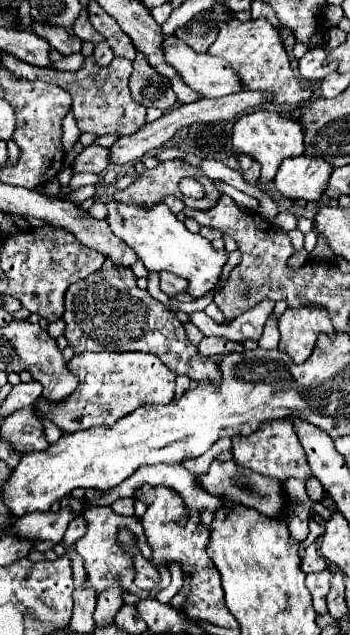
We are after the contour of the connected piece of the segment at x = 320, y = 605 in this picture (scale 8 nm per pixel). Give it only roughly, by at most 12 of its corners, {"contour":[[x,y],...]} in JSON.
{"contour":[[332,570],[306,576],[314,610],[324,616]]}

